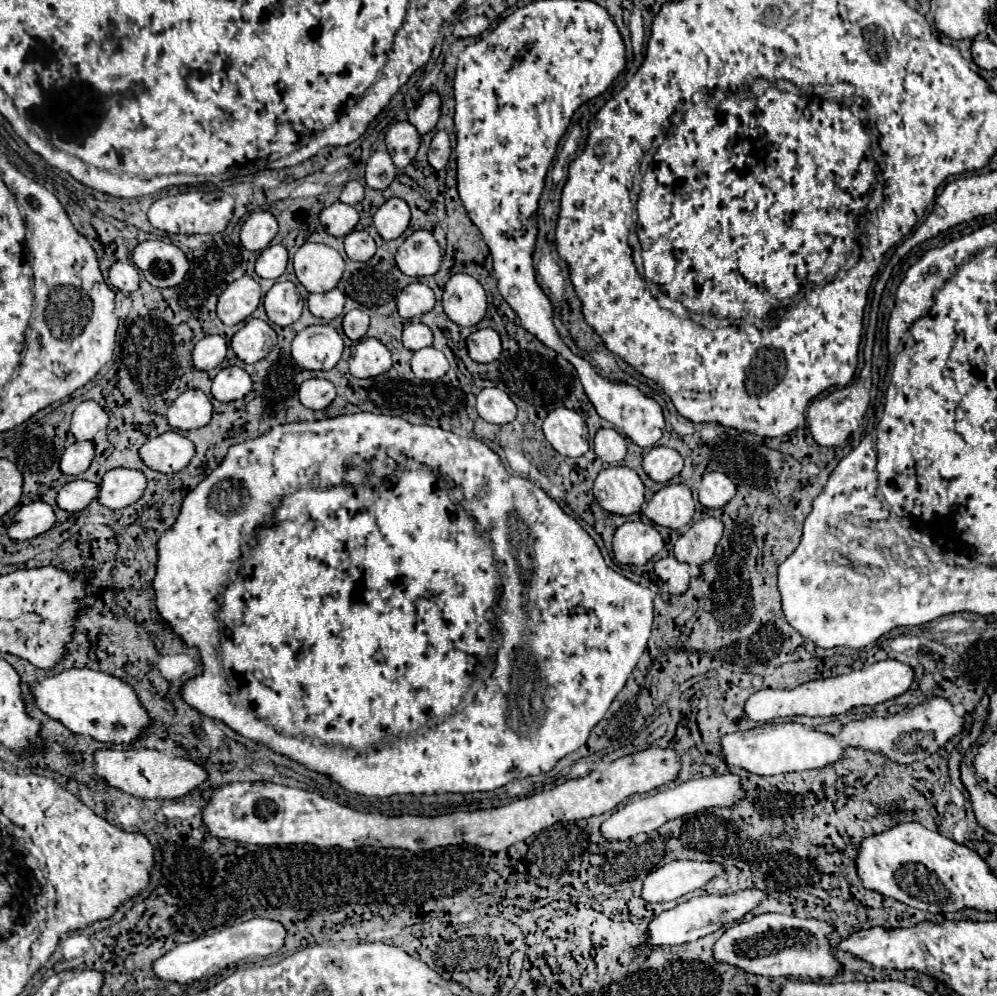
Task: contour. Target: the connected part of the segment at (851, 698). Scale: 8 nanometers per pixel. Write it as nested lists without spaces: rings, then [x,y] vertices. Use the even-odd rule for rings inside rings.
[[[886,659],[886,661],[878,661],[870,667],[864,667],[864,669],[840,675],[840,677],[808,681],[788,691],[762,689],[746,701],[746,715],[748,719],[756,723],[770,723],[778,717],[792,717],[792,715],[810,715],[810,717],[842,715],[854,707],[878,705],[878,703],[884,703],[888,699],[894,699],[906,693],[912,685],[912,679],[914,679],[914,671],[910,665],[900,663],[896,659]]]

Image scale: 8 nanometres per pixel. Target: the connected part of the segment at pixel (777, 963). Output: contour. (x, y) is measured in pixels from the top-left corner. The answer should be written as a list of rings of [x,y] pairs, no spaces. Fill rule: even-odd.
[[[762,913],[750,921],[742,921],[734,927],[728,927],[712,945],[716,961],[726,965],[736,965],[752,975],[766,977],[798,977],[798,979],[818,979],[834,977],[840,973],[840,965],[830,953],[826,935],[832,933],[832,927],[818,919],[800,919],[794,915],[780,913]]]

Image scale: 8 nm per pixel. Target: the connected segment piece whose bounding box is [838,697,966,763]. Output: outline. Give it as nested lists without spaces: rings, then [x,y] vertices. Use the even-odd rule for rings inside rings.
[[[932,697],[912,709],[904,709],[884,719],[870,717],[862,721],[850,721],[848,725],[844,725],[838,739],[854,747],[884,753],[888,759],[896,763],[914,763],[914,761],[924,761],[932,753],[942,749],[954,735],[964,731],[964,723],[966,719],[952,709],[952,703],[948,699]]]

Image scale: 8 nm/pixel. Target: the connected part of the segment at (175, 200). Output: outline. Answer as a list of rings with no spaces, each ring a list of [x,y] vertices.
[[[190,191],[190,193],[180,193],[174,197],[162,197],[156,203],[152,203],[148,211],[150,223],[166,233],[222,233],[232,219],[234,213],[234,199],[228,193],[200,193],[200,191]]]

